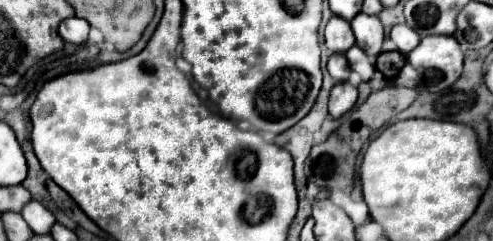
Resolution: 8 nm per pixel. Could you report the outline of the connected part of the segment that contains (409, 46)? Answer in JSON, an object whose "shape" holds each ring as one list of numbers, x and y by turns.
{"shape":[[399,24,391,30,389,37,384,41,383,51,399,51,401,54,409,54,411,50,415,50,415,46,419,46,421,38,419,34,415,34,415,30,411,30,405,24]]}

